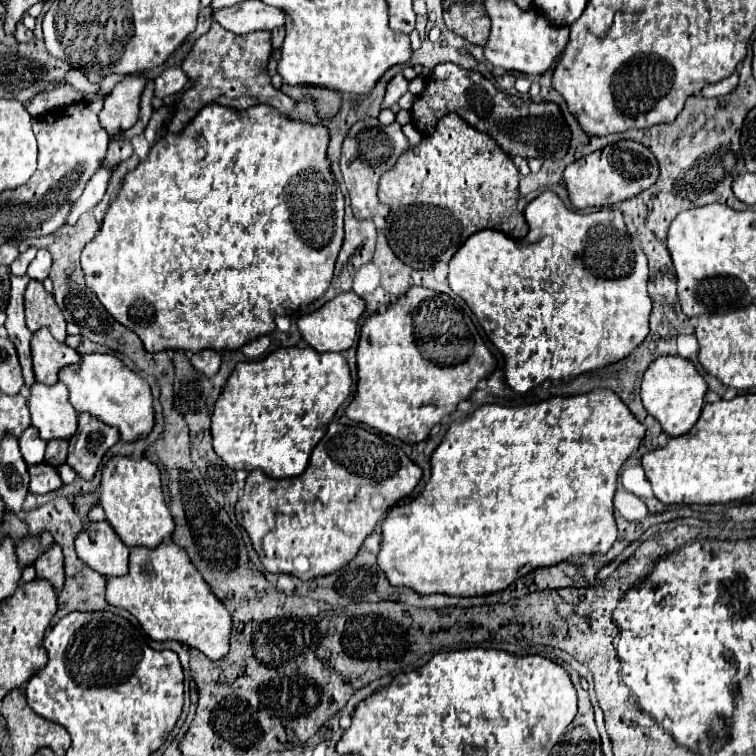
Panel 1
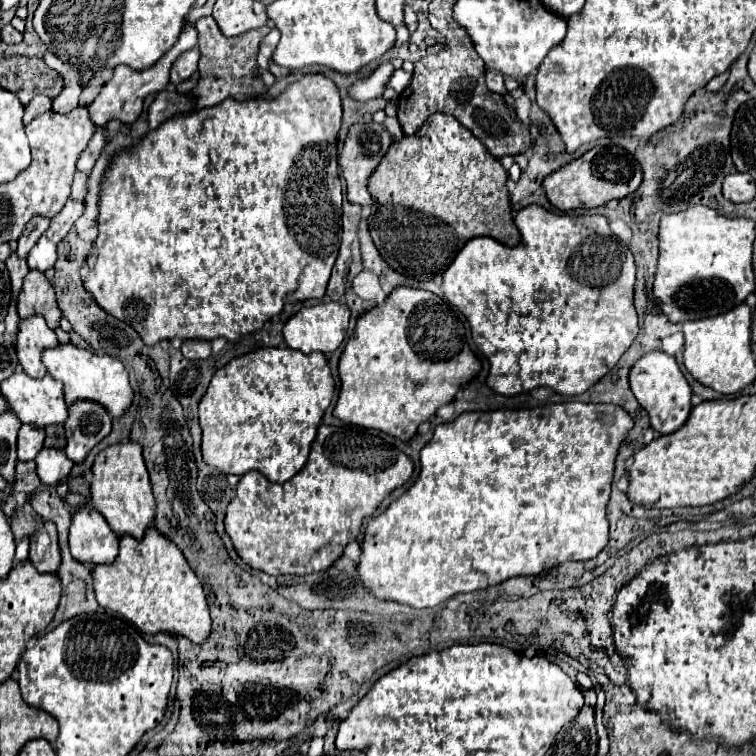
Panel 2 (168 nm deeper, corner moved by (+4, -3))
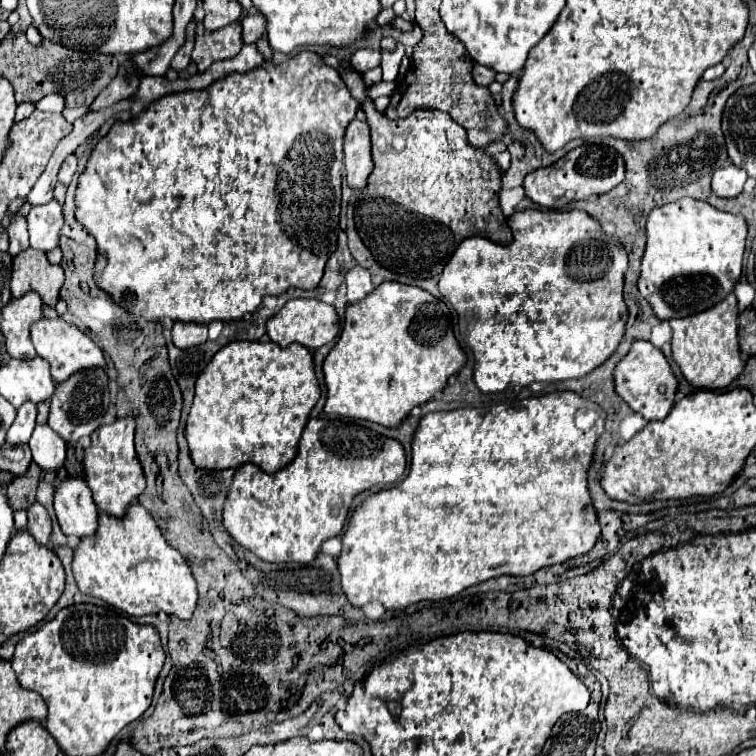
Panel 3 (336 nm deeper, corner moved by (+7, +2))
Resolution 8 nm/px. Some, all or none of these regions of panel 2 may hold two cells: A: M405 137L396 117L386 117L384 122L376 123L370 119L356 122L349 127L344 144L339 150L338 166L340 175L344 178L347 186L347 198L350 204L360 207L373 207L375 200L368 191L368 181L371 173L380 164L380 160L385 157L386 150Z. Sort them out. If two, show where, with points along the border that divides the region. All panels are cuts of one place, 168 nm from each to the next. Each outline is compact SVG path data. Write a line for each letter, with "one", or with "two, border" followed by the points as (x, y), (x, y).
A: one

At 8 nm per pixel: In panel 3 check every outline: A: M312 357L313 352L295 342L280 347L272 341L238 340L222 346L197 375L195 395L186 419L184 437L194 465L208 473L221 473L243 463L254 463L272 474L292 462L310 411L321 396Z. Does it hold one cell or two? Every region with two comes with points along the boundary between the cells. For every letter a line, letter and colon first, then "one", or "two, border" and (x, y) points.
A: one

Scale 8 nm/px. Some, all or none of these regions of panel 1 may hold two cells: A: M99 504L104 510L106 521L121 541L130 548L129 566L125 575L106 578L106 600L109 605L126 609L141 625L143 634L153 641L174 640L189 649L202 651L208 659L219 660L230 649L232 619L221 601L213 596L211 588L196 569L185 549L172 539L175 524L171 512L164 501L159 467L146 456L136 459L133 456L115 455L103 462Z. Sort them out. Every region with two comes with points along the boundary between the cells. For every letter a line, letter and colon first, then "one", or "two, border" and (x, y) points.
A: two, border (169, 538), (165, 538), (155, 547), (136, 545), (130, 548)

